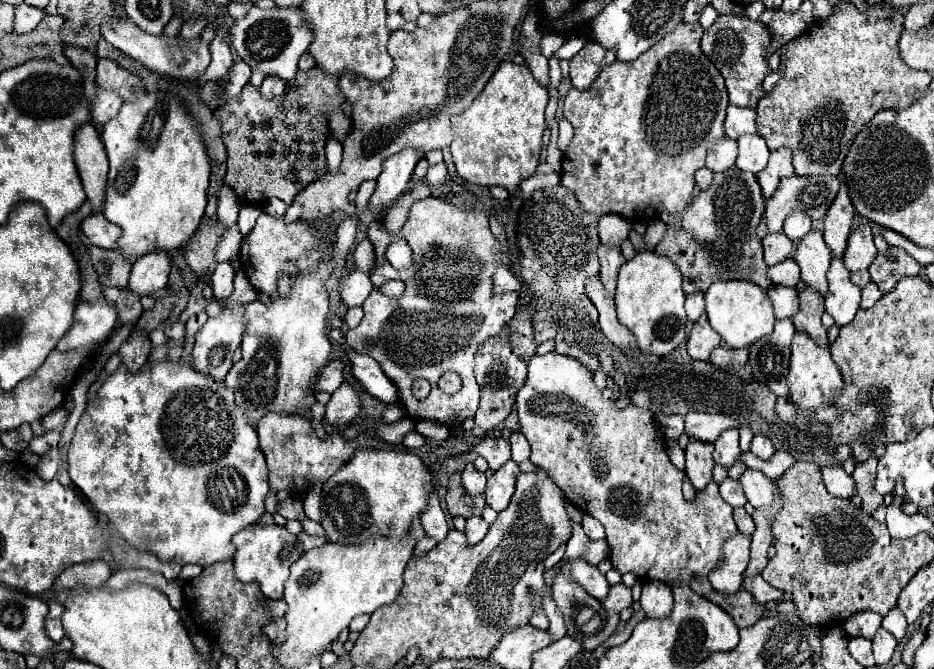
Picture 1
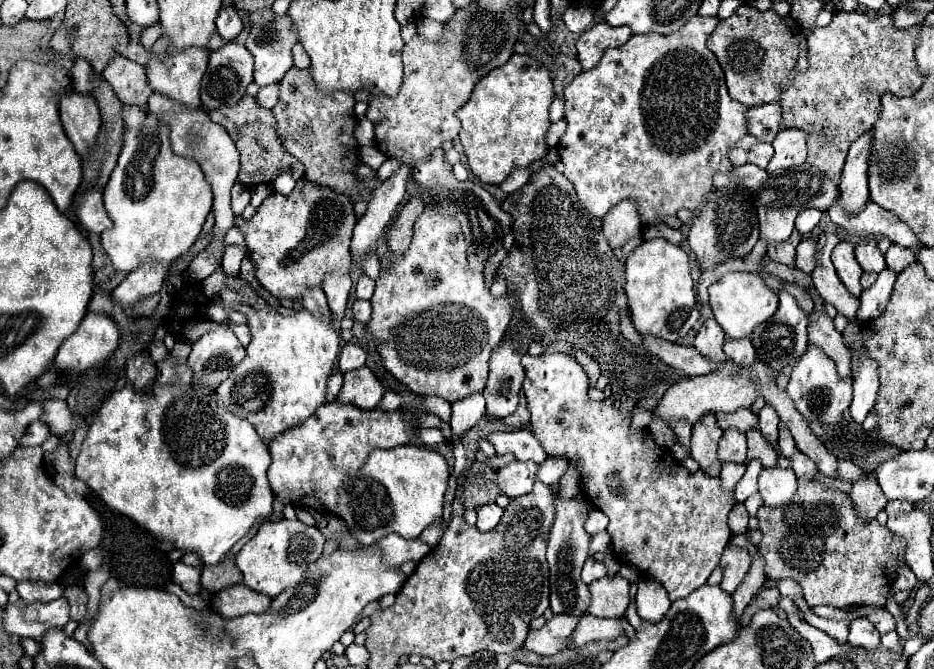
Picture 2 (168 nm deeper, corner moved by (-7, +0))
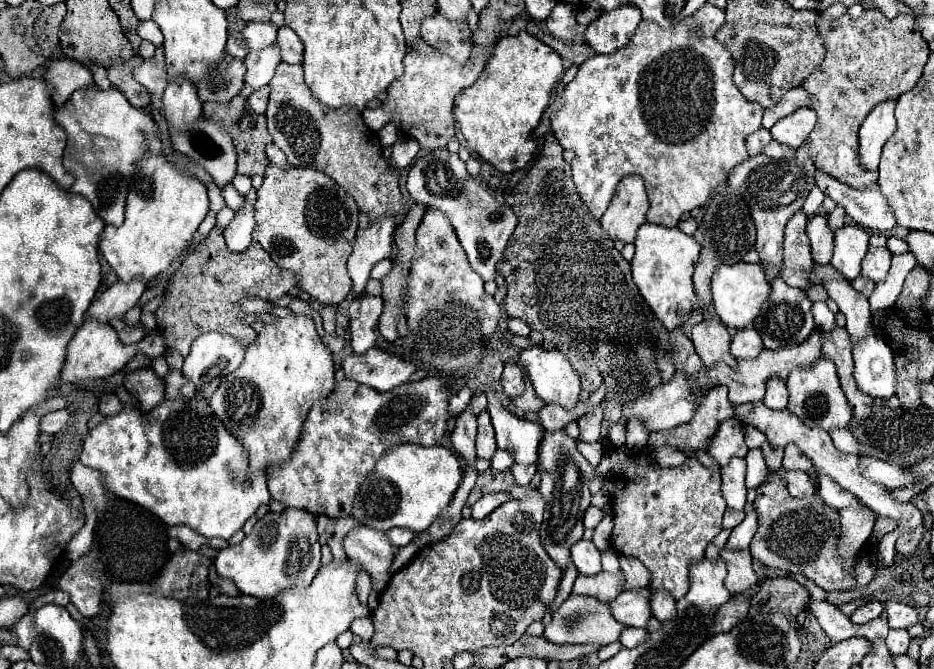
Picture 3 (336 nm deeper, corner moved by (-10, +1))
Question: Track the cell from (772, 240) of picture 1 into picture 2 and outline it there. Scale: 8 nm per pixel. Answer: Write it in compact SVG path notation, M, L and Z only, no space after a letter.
M793 230L793 234L777 244L777 246L769 246L767 248L767 256L773 260L773 262L779 262L779 264L787 264L787 266L795 266L795 248L797 244L801 242L801 234L797 230Z

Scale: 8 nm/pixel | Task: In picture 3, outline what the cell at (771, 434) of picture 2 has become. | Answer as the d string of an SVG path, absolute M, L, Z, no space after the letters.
M772 379L772 381L766 385L764 405L766 405L768 409L780 411L780 409L786 409L786 403L788 403L788 389L786 389L784 381Z

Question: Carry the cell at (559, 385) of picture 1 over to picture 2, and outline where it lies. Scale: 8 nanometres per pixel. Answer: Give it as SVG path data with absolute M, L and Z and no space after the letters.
M559 352L543 356L523 354L521 366L525 368L523 392L531 412L533 434L539 438L549 456L567 456L569 460L577 458L581 462L585 498L609 518L607 532L611 534L615 558L645 572L643 576L661 582L671 600L685 598L695 588L703 586L713 568L719 564L721 552L731 538L727 514L735 506L735 500L721 488L719 478L711 478L703 470L701 474L691 474L667 448L657 446L647 430L631 432L629 416L621 416L619 410L605 406L599 400L589 400L587 374L573 356Z

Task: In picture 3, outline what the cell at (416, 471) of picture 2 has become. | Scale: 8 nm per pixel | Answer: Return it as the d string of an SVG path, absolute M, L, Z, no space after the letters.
M410 443L390 447L386 453L382 453L376 467L360 485L352 517L360 525L370 525L372 529L388 531L394 527L404 527L422 533L452 501L460 479L462 467L446 447L420 447Z

